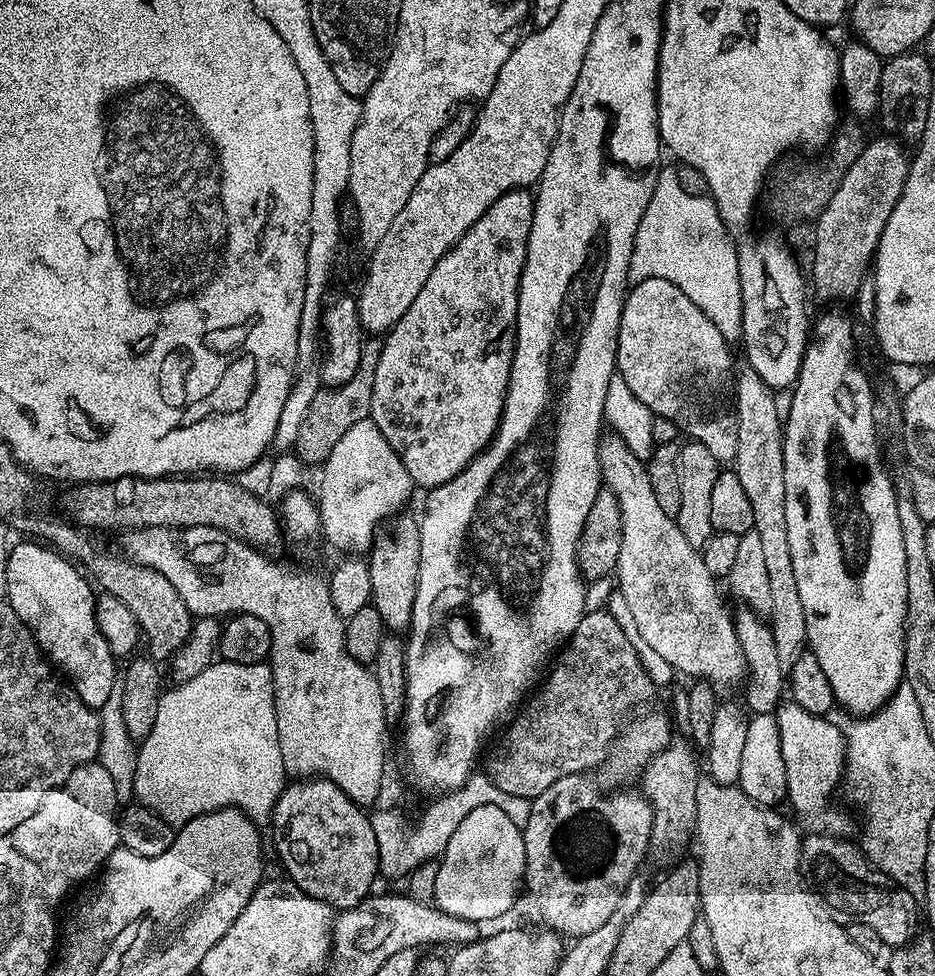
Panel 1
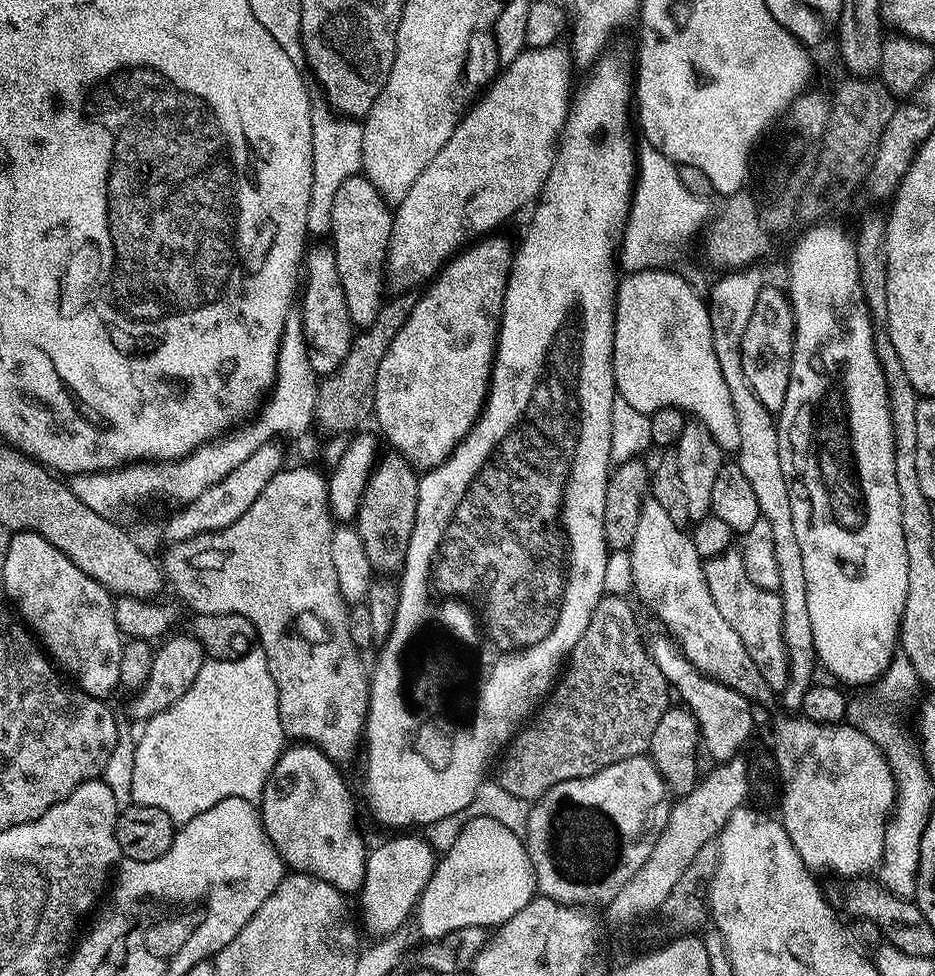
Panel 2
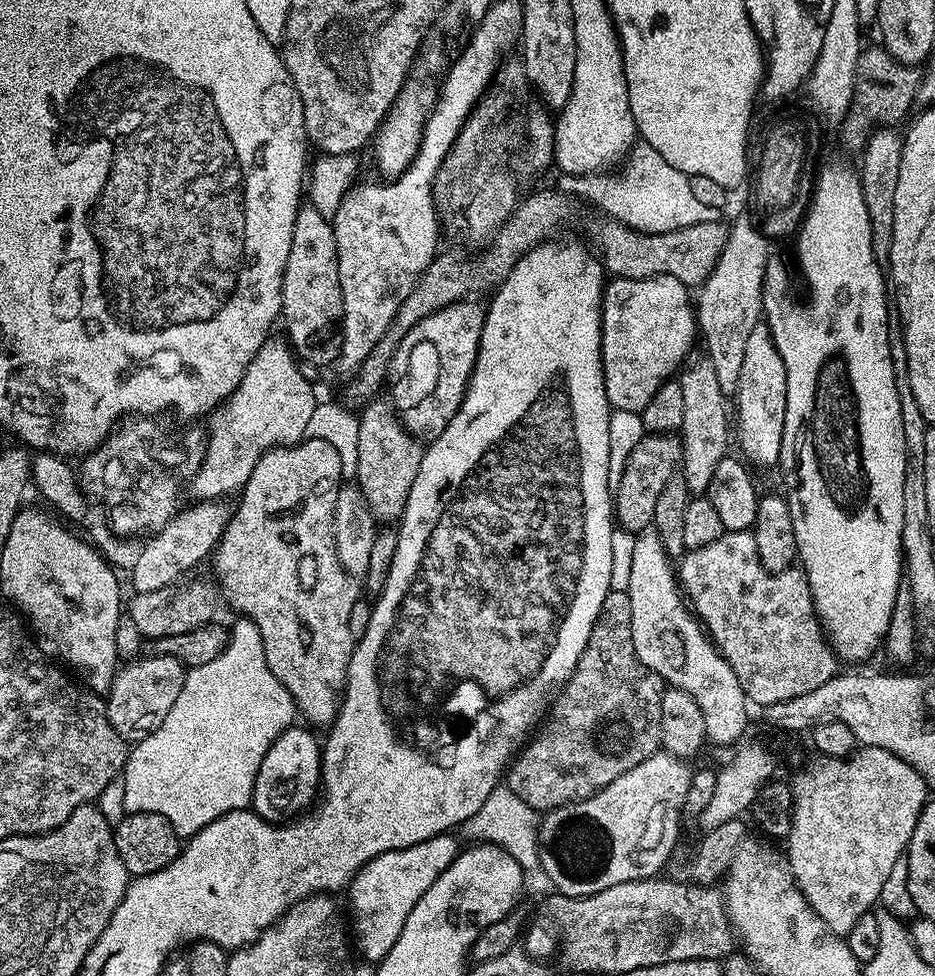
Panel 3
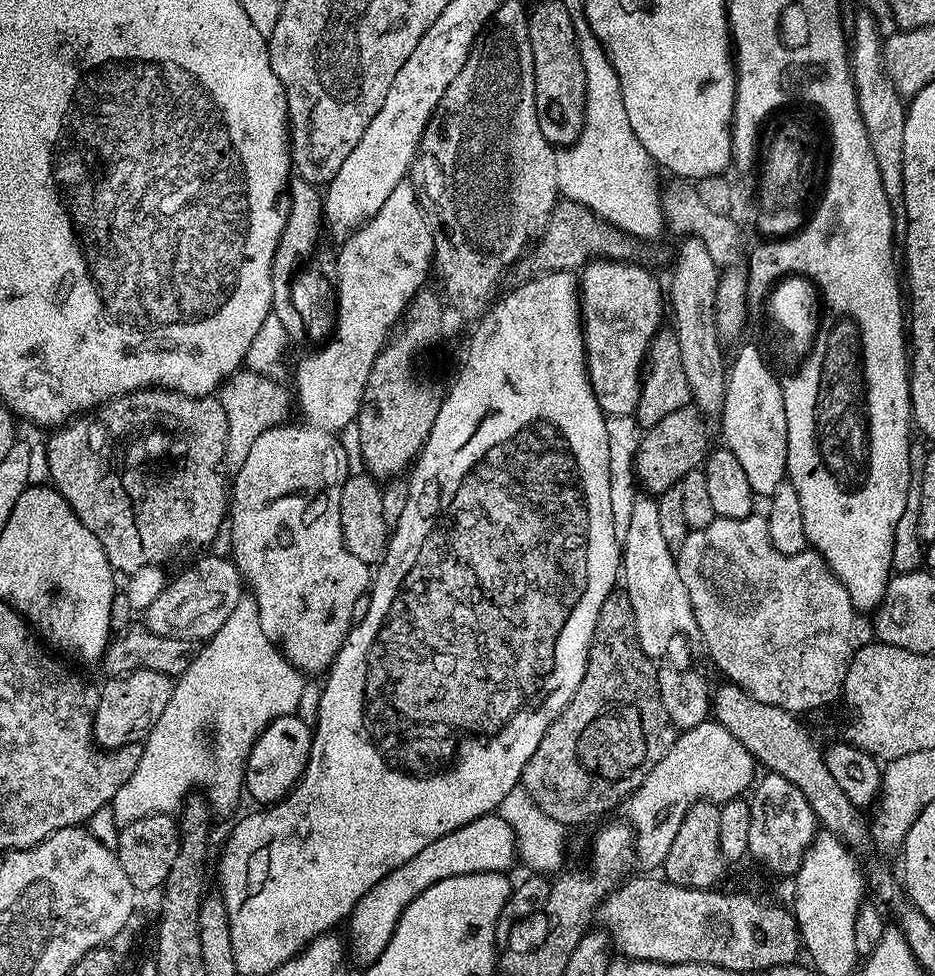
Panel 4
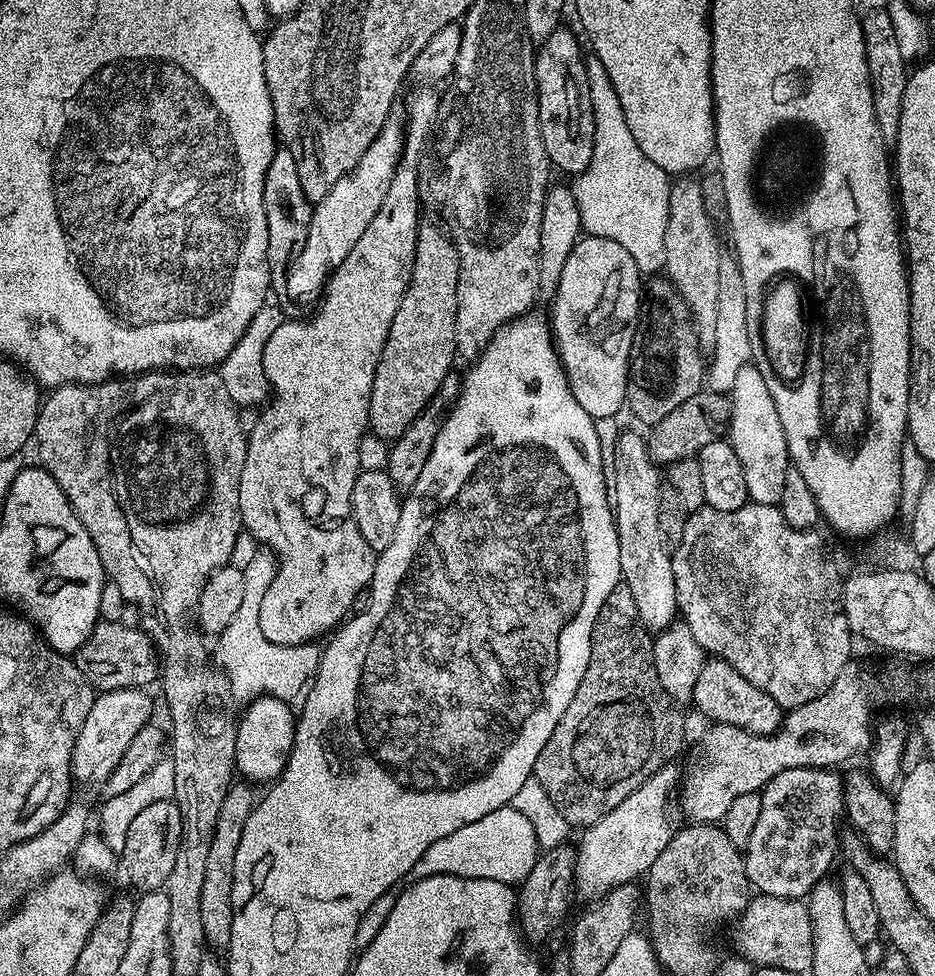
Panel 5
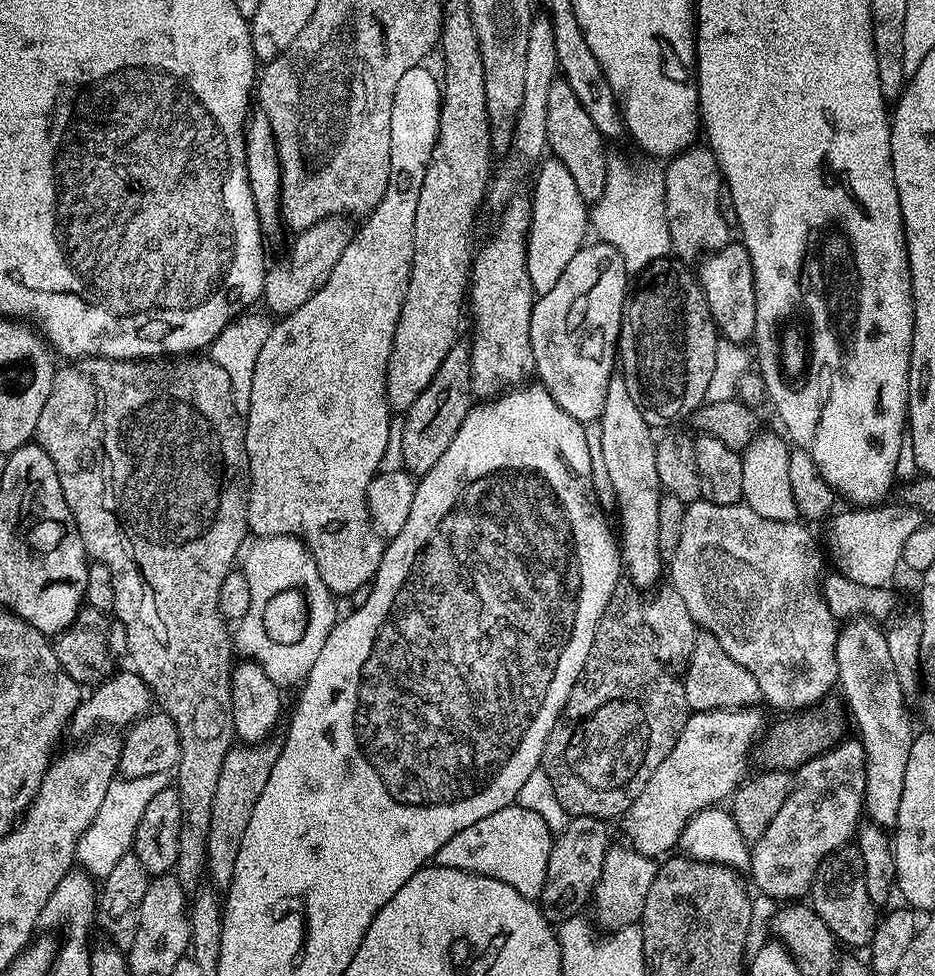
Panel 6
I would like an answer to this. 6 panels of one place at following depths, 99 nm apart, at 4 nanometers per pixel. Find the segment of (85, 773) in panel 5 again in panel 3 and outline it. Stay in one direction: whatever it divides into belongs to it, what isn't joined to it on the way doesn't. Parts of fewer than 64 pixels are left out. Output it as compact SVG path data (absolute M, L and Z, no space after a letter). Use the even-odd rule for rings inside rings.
M152 654L149 660L137 658L125 663L117 671L112 689L106 693L108 717L118 730L123 740L135 742L145 740L170 714L172 707L178 702L178 694L182 694L186 669L180 661L172 656Z

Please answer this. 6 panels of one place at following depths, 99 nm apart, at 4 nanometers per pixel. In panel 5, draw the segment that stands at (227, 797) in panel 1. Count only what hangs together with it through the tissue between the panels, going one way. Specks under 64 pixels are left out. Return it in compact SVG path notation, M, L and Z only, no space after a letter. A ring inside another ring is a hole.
M256 550L249 564L243 565L246 587L242 594L242 603L234 613L234 619L226 630L218 633L220 640L214 644L214 660L220 669L228 675L232 683L232 695L237 701L248 702L257 696L273 696L279 700L295 701L295 696L309 687L320 666L321 645L316 642L298 644L278 644L268 640L262 634L260 611L262 598L270 590L270 582L276 577L276 558L268 550ZM301 691L301 692L300 692ZM300 692L300 693L299 693ZM165 758L158 762L158 766L154 766L154 770L150 770L150 774L146 774L146 778L141 778L134 786L130 786L130 790L117 796L109 796L103 801L105 804L104 809L100 812L100 820L104 823L105 841L96 833L96 830L89 830L76 847L75 867L84 874L112 872L115 868L117 871L118 853L122 850L122 846L126 846L126 830L130 830L130 822L134 822L135 816L142 810L146 810L146 806L150 806L150 802L170 800L173 797L174 766L171 759Z

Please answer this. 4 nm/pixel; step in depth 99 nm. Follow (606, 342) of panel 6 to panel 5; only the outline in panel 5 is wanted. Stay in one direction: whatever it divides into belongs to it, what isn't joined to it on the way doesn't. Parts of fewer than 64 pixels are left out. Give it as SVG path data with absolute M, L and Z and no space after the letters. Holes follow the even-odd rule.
M581 235L575 246L570 250L569 256L558 269L560 275L560 285L556 288L556 297L552 300L552 316L550 315L550 327L552 329L552 339L556 345L556 352L560 356L560 363L564 366L564 373L568 379L568 385L572 388L574 398L582 410L591 419L597 421L611 416L619 417L628 399L628 366L632 362L634 355L634 345L638 335L638 325L642 311L642 273L638 266L634 266L634 258L630 258L630 253L623 246L618 246L618 242L610 242L610 238L598 238L597 236Z

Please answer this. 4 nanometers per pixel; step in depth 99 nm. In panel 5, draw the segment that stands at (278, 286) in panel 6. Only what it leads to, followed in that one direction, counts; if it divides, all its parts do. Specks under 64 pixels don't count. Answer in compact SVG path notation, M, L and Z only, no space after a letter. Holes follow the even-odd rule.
M393 110L378 138L374 138L366 154L362 154L358 166L338 178L338 182L330 186L330 194L326 194L326 198L315 201L310 218L310 234L306 234L306 246L302 246L302 250L288 267L283 291L290 299L297 300L300 304L315 305L321 299L328 279L338 266L342 266L346 254L354 250L354 245L358 238L362 238L366 226L374 222L374 214L378 214L386 198L386 190L390 190L390 182L394 182L396 169L402 164L400 155L404 152L406 120L401 113L400 116L399 111Z

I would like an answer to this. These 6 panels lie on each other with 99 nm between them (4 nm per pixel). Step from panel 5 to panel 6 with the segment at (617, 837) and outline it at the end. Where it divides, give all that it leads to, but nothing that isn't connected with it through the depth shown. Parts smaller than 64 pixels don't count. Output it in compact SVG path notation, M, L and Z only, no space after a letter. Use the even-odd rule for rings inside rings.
M756 706L723 708L709 712L692 712L689 715L686 726L682 726L682 734L678 734L678 742L674 742L674 750L670 750L670 754L662 758L658 770L650 774L642 794L638 794L638 798L628 807L623 817L624 832L629 836L627 839L631 847L639 850L644 856L663 857L668 854L663 854L663 852L668 852L671 848L675 849L679 845L680 835L684 833L684 827L690 822L690 818L697 816L704 808L719 805L731 797L749 775L748 755L751 752L753 755L754 745L761 739L765 731L766 723L764 724L764 716L759 712L760 710Z

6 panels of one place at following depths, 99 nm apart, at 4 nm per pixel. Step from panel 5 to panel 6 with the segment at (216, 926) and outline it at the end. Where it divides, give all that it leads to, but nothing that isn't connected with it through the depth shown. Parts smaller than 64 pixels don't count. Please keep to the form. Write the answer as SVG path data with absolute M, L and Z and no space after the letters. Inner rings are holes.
M272 738L258 744L233 746L226 754L226 762L222 762L222 774L218 774L218 790L214 790L214 810L210 810L206 869L207 879L212 879L211 883L217 889L227 890L234 878L234 865L238 863L238 850L242 850L246 826L250 826L250 814L254 814L254 805L270 779L270 770L274 770L274 762L278 762L280 745L279 739Z

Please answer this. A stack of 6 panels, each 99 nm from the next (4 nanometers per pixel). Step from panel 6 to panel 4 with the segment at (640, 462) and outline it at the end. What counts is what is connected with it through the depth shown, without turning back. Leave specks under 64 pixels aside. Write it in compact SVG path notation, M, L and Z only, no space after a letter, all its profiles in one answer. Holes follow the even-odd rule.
M637 495L630 513L630 527L622 541L622 573L630 606L634 606L634 622L638 642L649 658L657 658L668 648L671 636L685 636L694 642L700 640L698 622L690 606L690 594L678 574L673 549L666 546L666 538L658 523L658 506L651 495Z

